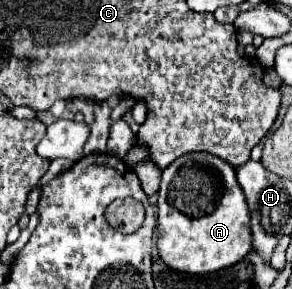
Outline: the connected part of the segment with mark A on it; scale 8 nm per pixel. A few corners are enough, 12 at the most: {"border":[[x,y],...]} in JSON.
{"border":[[187,153],[165,171],[157,249],[183,273],[251,251],[229,163]]}

